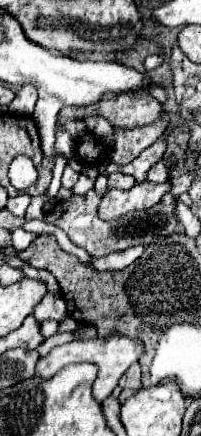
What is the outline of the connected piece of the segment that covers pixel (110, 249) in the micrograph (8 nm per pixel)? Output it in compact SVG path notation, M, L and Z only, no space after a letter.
M88 191L86 195L72 195L68 201L60 201L56 203L50 211L44 213L42 205L38 203L38 199L34 197L34 201L30 203L28 211L26 211L26 221L30 219L44 219L46 223L52 223L60 229L66 231L66 235L70 237L70 241L82 249L88 251L90 257L104 257L116 251L124 251L128 247L134 245L152 245L156 241L158 235L166 233L172 235L178 231L178 217L174 213L174 205L176 205L176 197L172 193L166 193L160 203L156 203L152 209L148 209L146 213L140 213L140 219L122 219L122 221L102 221L98 217L98 203L100 197L94 191Z

